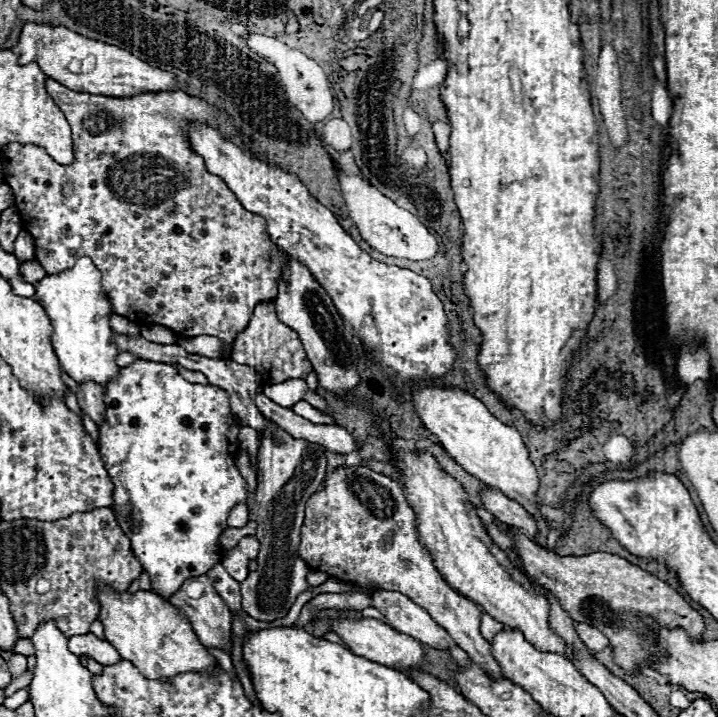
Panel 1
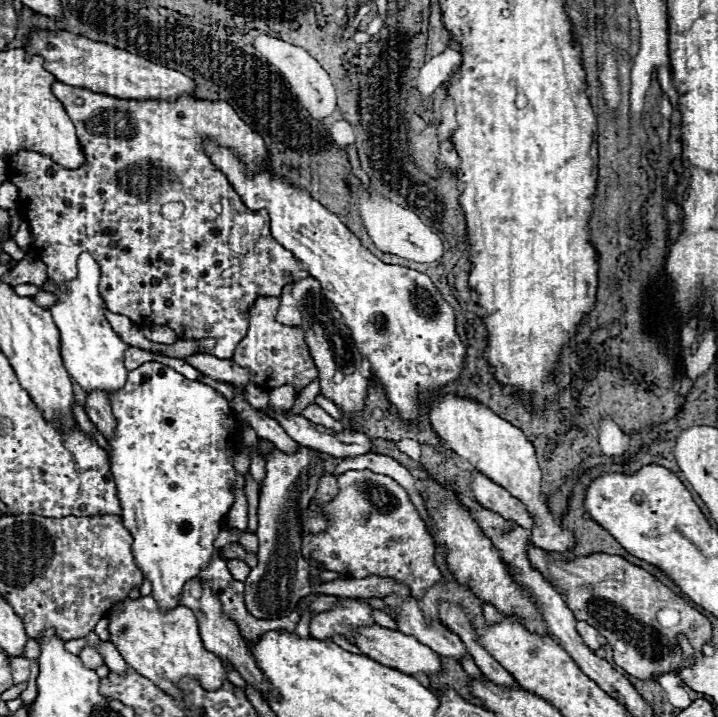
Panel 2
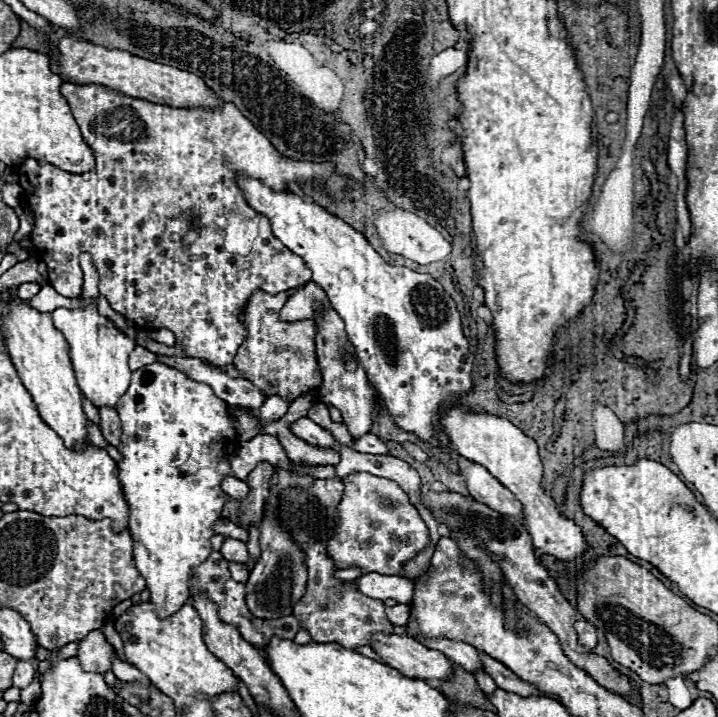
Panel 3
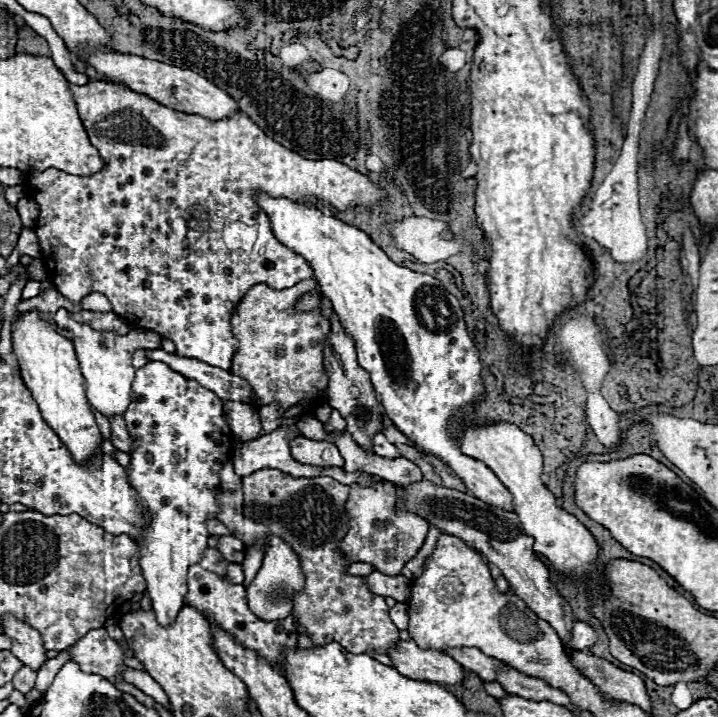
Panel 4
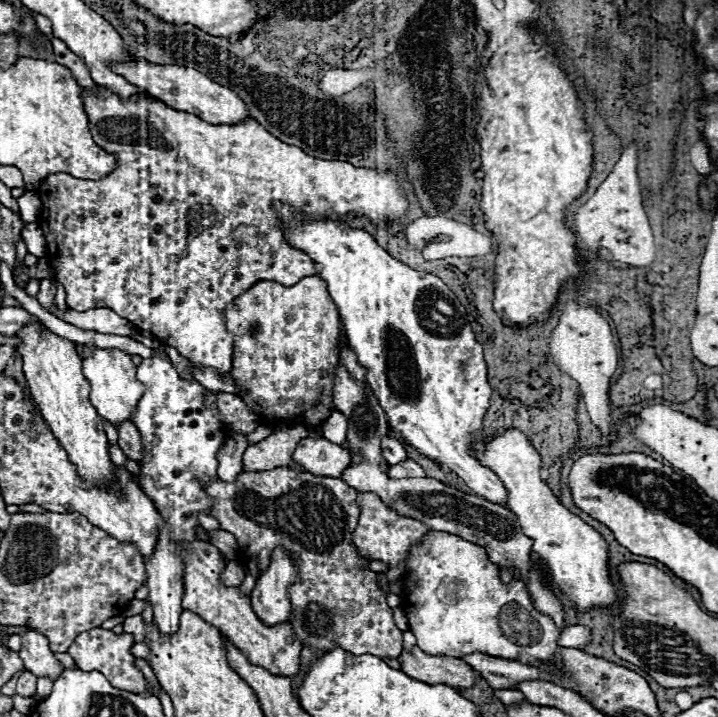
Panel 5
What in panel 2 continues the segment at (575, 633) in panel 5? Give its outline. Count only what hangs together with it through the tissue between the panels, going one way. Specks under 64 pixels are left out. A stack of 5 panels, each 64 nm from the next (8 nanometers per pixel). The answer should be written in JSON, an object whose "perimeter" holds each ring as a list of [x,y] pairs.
{"perimeter":[[[578,622],[578,624],[576,624],[576,630],[578,630],[578,634],[580,634],[582,640],[584,640],[584,644],[586,644],[590,650],[598,650],[598,648],[604,644],[600,632],[598,632],[594,626],[590,626],[590,624],[586,624],[586,622]]]}

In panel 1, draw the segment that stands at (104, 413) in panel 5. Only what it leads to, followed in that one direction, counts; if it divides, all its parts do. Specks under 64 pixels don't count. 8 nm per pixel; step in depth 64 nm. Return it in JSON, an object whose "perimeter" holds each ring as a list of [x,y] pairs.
{"perimeter":[[[82,256],[74,268],[56,276],[46,274],[40,282],[34,284],[34,288],[34,298],[42,304],[46,316],[50,318],[52,348],[64,372],[76,382],[92,380],[96,384],[106,384],[110,378],[116,378],[118,366],[114,358],[118,356],[118,350],[110,342],[110,318],[114,316],[114,310],[102,290],[102,274],[94,268],[92,260]]]}

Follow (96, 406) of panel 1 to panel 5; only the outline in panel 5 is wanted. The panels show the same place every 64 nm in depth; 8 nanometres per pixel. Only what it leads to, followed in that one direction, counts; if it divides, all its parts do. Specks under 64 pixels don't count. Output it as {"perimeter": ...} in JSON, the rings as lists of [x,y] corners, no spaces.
{"perimeter":[[[124,420],[118,426],[118,446],[122,448],[122,452],[132,458],[132,460],[140,460],[142,458],[142,442],[140,442],[140,434],[136,430],[136,426],[128,420]]]}

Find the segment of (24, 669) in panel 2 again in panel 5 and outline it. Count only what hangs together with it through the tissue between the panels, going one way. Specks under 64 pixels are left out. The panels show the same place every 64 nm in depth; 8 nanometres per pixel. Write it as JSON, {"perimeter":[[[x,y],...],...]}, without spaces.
{"perimeter":[[[30,672],[20,674],[18,678],[18,686],[16,686],[16,694],[18,696],[32,696],[36,692],[36,676]]]}

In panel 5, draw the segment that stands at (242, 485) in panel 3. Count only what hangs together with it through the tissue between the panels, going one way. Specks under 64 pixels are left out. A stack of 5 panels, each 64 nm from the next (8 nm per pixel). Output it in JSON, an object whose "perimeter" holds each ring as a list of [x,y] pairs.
{"perimeter":[[[234,430],[228,432],[228,438],[218,454],[218,478],[224,482],[234,482],[242,472],[242,454],[248,448],[248,438]]]}

